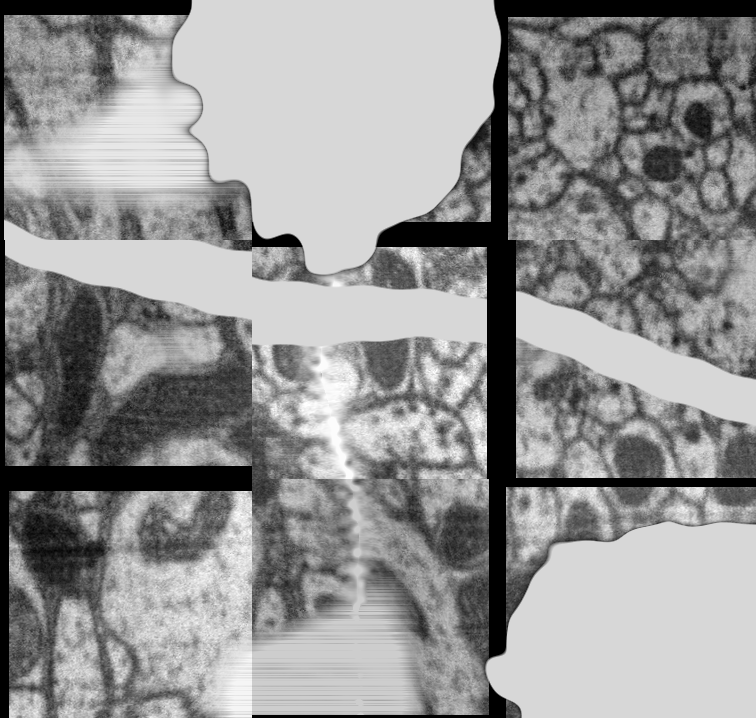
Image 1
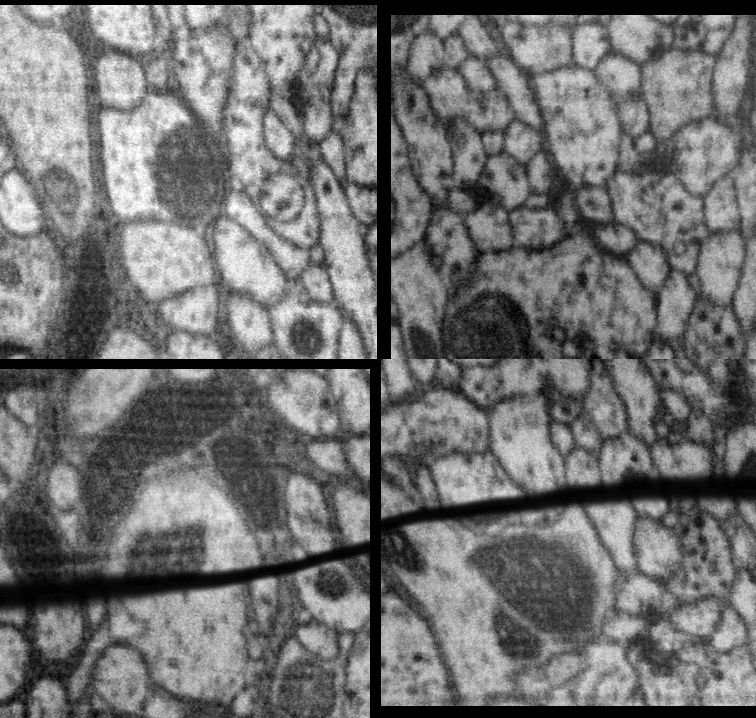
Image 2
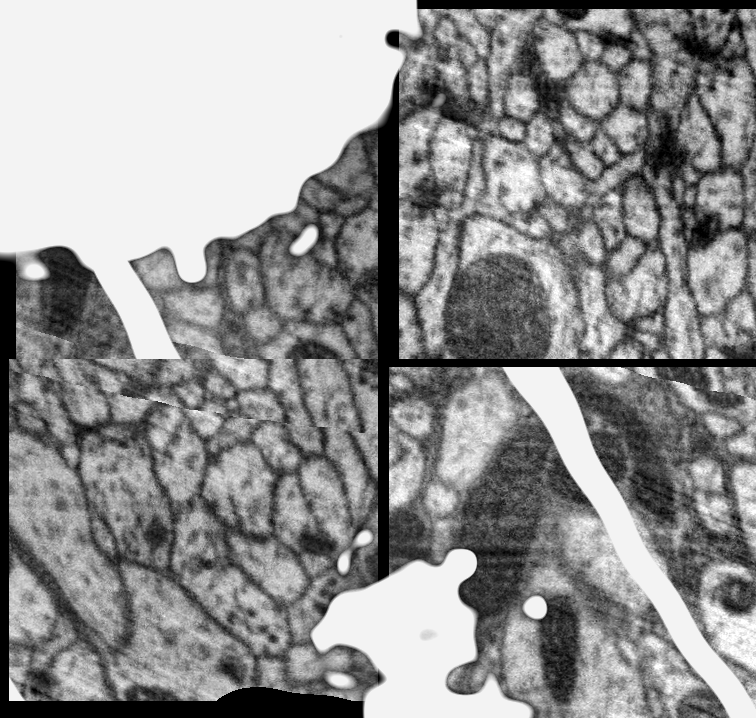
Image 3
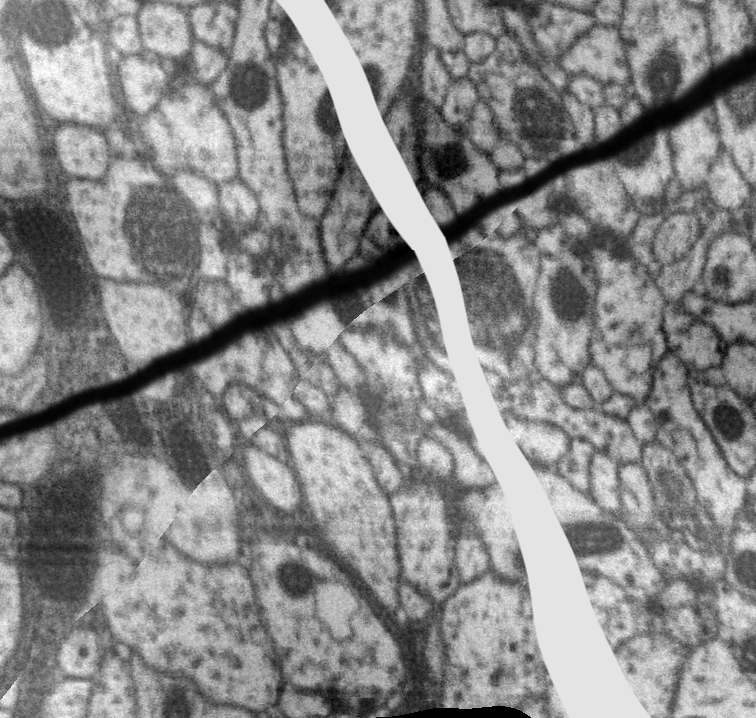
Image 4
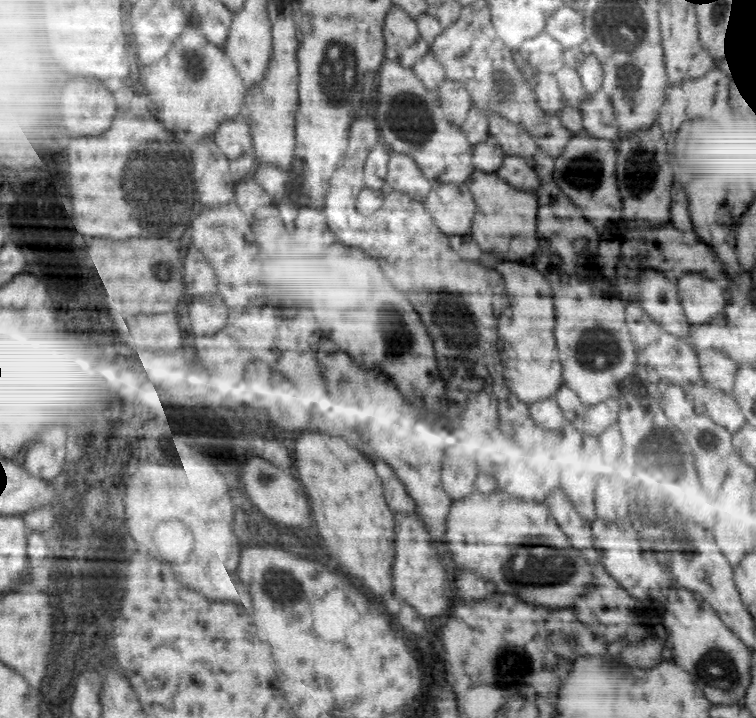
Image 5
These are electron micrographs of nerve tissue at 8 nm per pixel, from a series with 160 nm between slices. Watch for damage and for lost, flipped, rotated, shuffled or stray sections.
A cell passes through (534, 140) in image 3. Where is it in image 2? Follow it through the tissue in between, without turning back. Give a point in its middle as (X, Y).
(523, 143)

